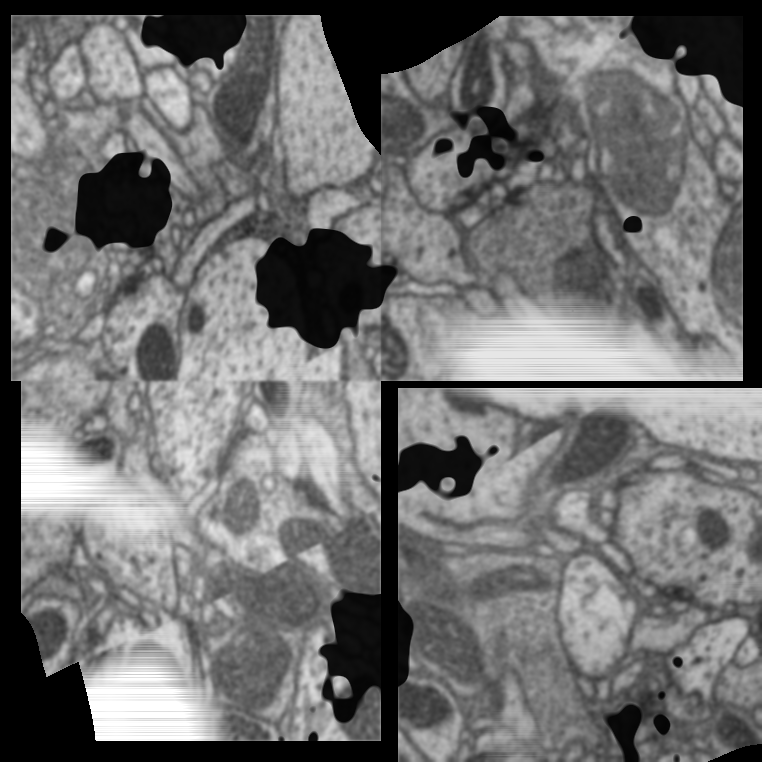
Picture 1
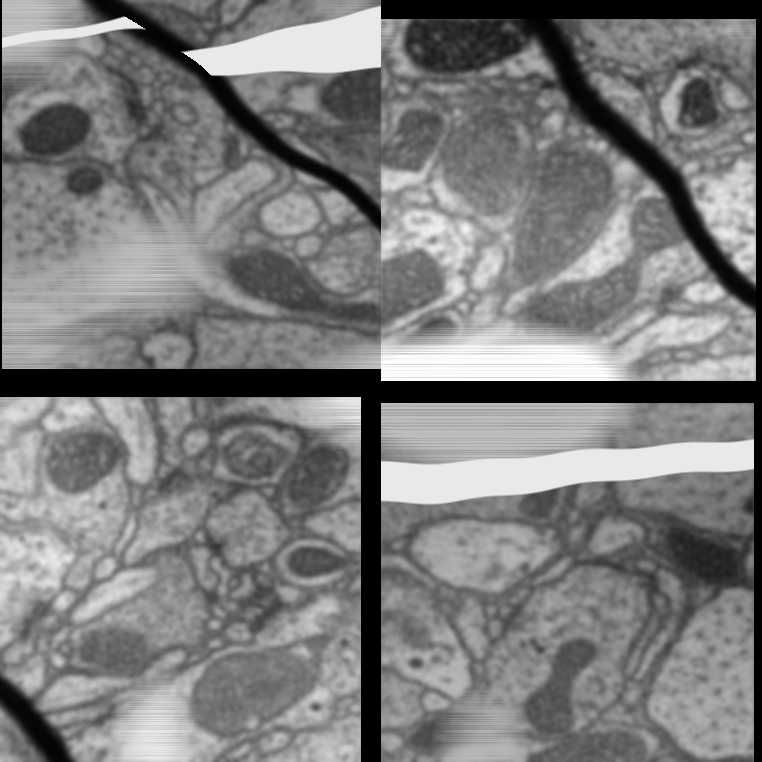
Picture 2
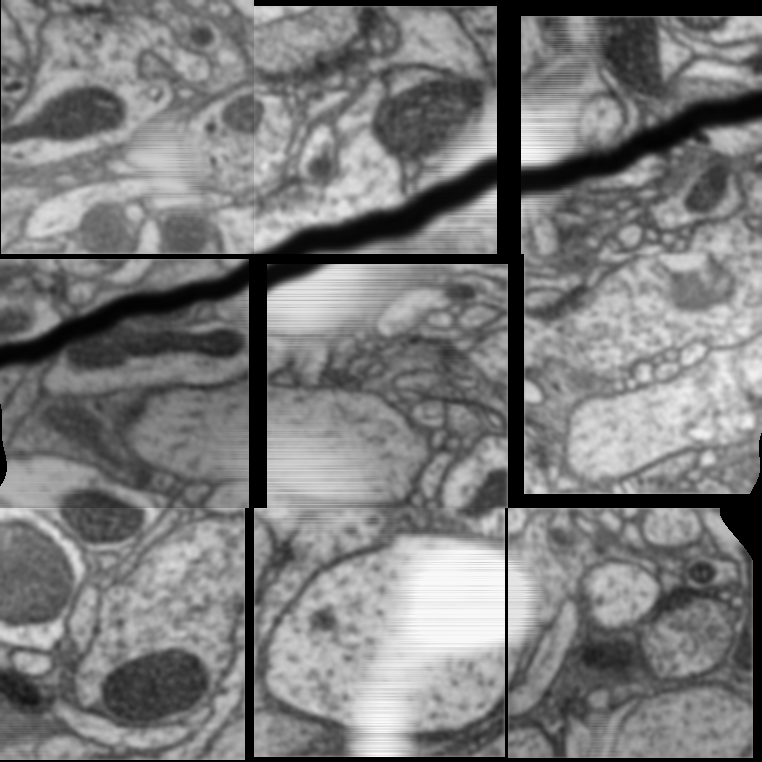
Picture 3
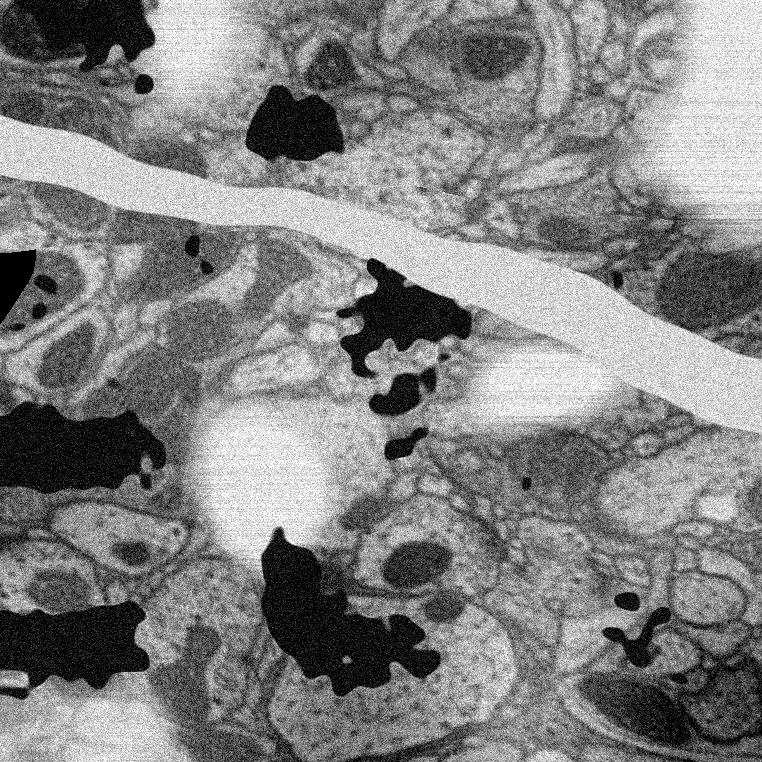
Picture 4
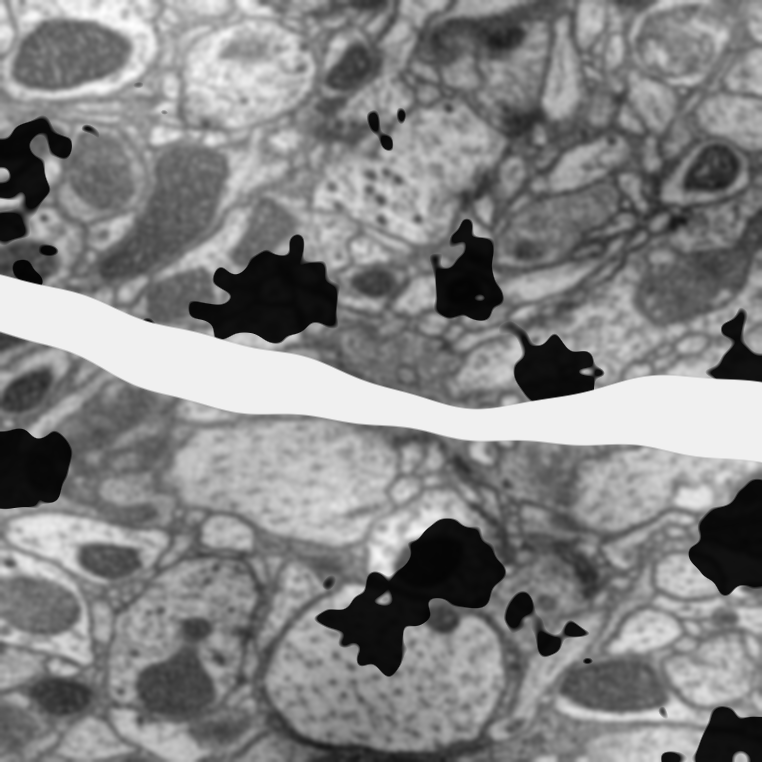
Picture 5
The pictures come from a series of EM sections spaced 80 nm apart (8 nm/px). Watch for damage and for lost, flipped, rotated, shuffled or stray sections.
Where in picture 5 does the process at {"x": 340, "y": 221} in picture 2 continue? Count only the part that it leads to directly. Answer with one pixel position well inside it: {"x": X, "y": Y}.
{"x": 697, "y": 610}

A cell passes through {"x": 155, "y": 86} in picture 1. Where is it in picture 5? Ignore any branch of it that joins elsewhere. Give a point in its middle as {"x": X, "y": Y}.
{"x": 646, "y": 630}

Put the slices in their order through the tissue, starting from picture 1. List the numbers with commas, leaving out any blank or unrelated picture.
1, 2, 4, 5, 3

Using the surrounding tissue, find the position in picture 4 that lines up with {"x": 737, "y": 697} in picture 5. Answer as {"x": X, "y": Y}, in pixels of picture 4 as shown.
{"x": 752, "y": 736}

